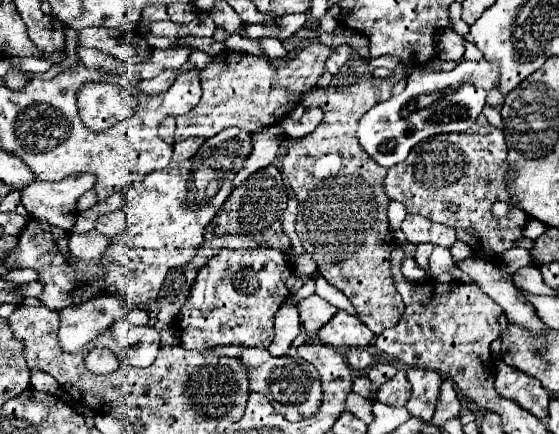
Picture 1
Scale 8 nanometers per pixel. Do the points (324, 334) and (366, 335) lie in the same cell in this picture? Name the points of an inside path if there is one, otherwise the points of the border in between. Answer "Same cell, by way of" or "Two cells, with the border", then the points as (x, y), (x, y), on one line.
Same cell, by way of (340, 334)

